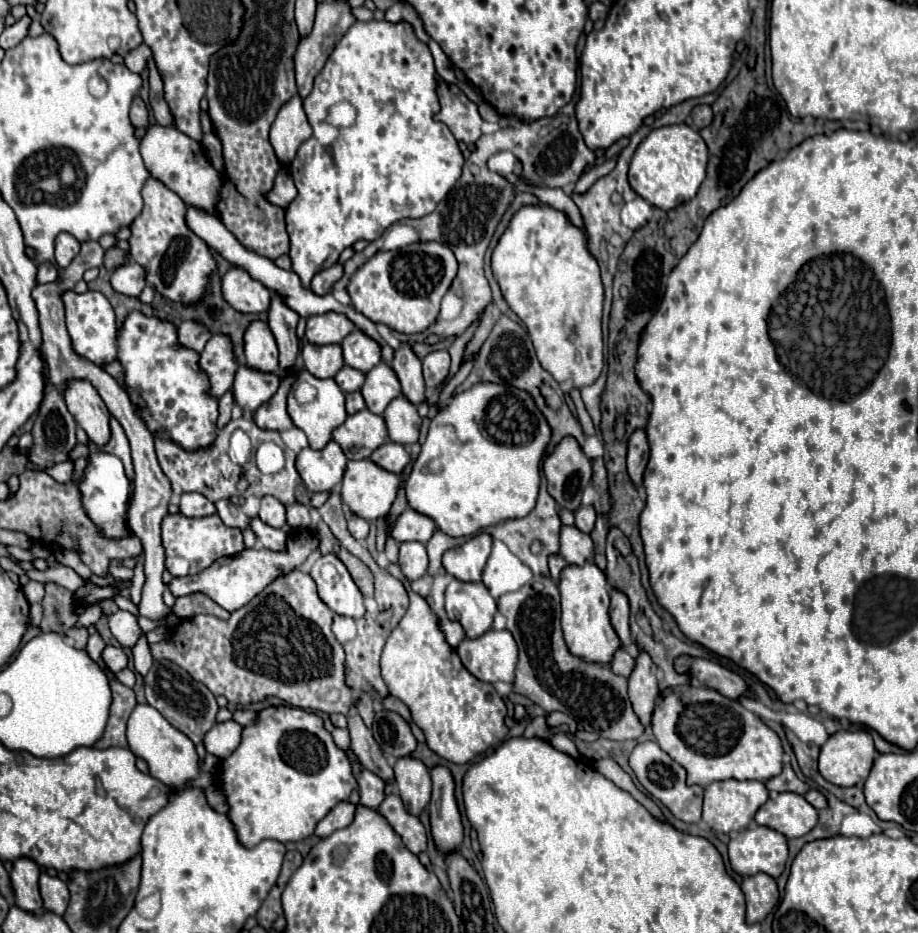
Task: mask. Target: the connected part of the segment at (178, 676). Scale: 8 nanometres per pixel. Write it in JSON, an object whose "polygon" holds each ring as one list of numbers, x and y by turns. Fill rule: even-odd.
{"polygon":[[169,659,153,663,145,679,145,697,151,707,155,707,175,729,179,729,183,735,195,741,195,745,199,745,207,731,215,725,215,717,219,711,215,695,203,683,195,681,187,671,183,671,177,663]]}

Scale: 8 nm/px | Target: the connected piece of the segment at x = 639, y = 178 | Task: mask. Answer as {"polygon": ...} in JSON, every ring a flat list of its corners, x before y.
{"polygon":[[685,123,659,127,653,129,637,147,629,167,629,183,645,201,667,211,697,195,697,189,705,179,707,159,707,145,693,127]]}

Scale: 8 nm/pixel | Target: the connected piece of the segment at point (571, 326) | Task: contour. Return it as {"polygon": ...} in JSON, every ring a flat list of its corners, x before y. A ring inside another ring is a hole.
{"polygon":[[547,205,523,207,501,235,491,257,491,269,509,307,525,323,541,367,549,371,559,383,571,381,575,389,593,385,603,369,603,285,599,277,599,265,587,251,585,231,571,225,565,213]]}

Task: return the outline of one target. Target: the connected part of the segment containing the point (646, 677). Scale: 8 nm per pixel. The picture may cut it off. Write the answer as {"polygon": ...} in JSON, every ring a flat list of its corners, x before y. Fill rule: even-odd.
{"polygon":[[641,651,637,657,637,667,629,677,629,699,643,727,651,723,657,695,659,695,659,685,655,679,655,665,651,657]]}

